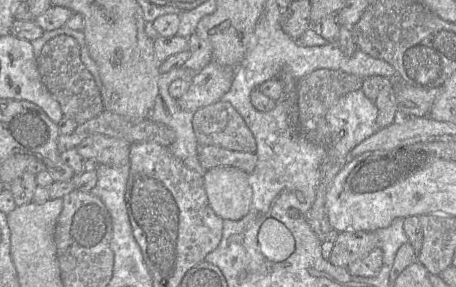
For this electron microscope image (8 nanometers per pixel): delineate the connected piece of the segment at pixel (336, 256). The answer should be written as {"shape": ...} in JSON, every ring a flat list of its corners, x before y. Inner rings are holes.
{"shape":[[339,232,328,260,334,266,346,268,356,260,367,256,376,247,378,237,374,232]]}

